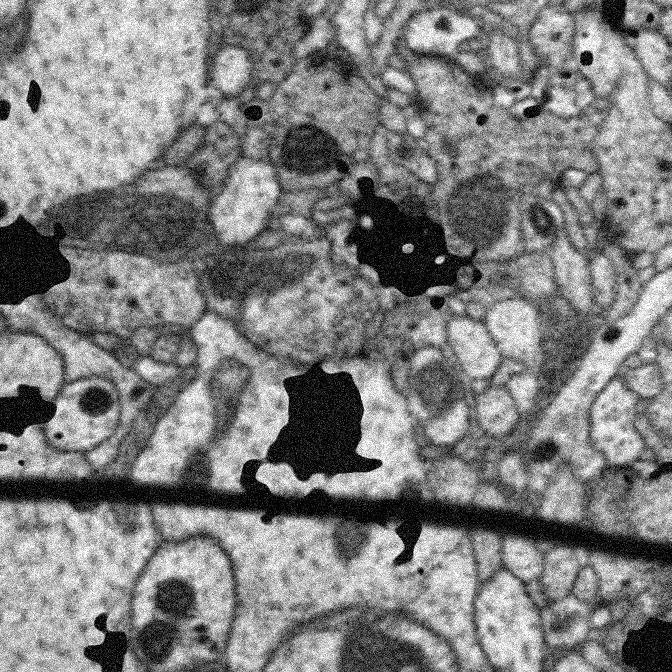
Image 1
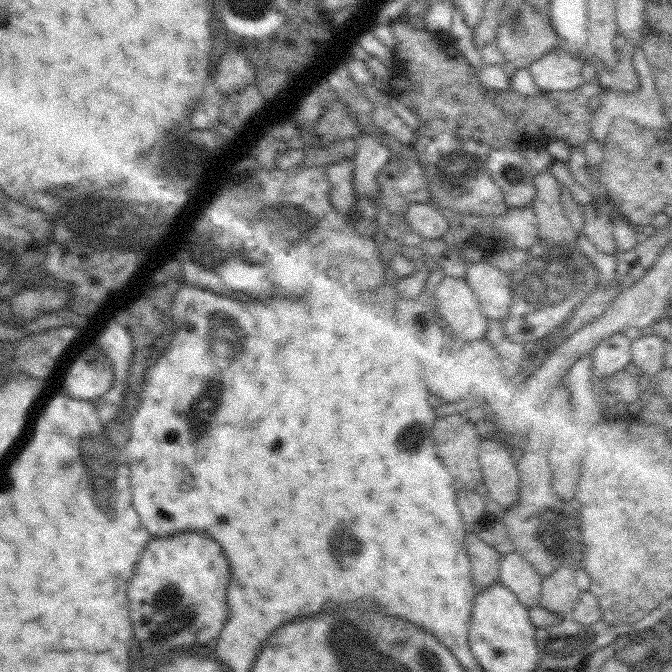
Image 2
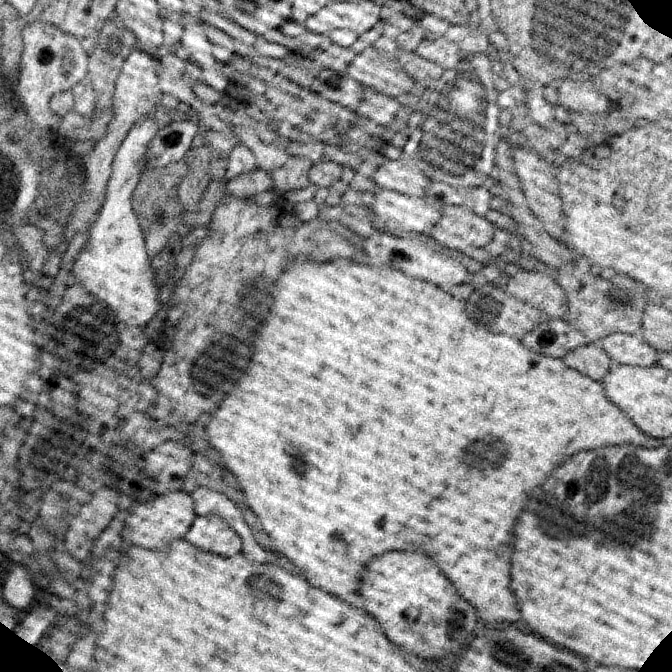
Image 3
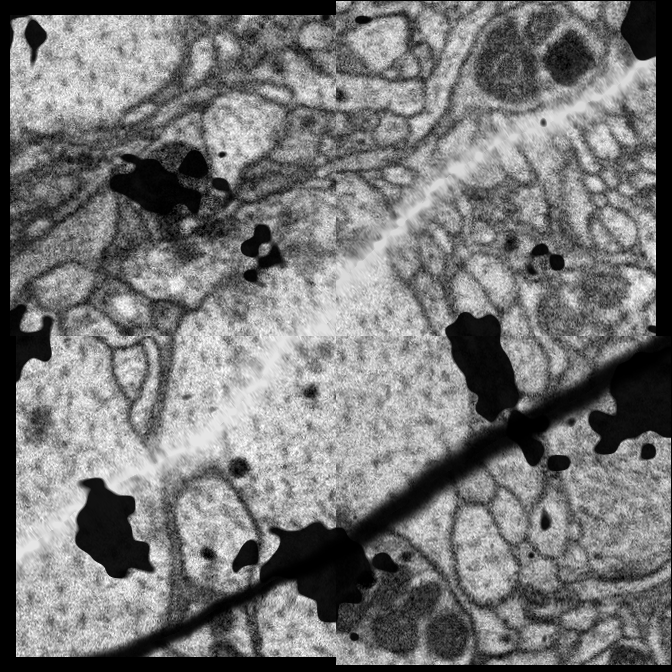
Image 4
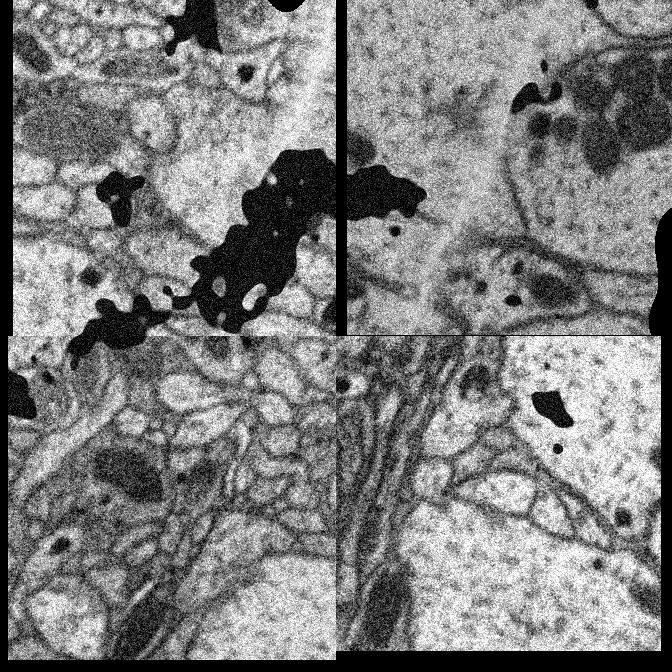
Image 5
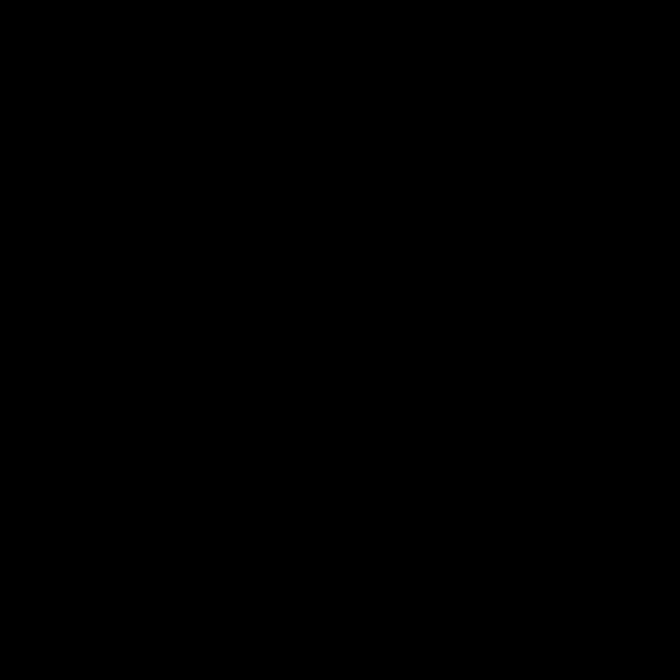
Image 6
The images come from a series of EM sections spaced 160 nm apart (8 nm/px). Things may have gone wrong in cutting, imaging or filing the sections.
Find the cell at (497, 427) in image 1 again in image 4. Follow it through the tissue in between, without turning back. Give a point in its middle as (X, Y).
(524, 362)

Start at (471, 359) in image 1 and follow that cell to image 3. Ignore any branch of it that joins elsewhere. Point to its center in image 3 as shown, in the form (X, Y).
(401, 211)

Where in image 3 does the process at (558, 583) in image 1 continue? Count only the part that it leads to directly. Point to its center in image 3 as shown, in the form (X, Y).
(665, 330)

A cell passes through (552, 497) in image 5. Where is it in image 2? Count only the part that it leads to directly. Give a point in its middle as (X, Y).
(85, 371)

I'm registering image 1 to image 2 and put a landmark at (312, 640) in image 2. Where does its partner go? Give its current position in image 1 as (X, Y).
(315, 624)

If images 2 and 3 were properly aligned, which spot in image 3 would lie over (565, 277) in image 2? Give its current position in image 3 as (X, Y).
(458, 119)

